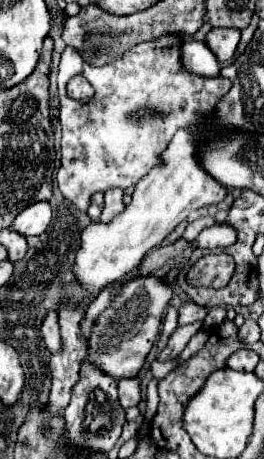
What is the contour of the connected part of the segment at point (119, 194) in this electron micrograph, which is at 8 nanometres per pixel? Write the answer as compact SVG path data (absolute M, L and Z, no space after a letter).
M119 187L109 189L105 193L105 209L103 209L99 221L101 223L111 223L113 217L119 215L123 209L125 209L125 205L123 205L123 189L119 189Z

